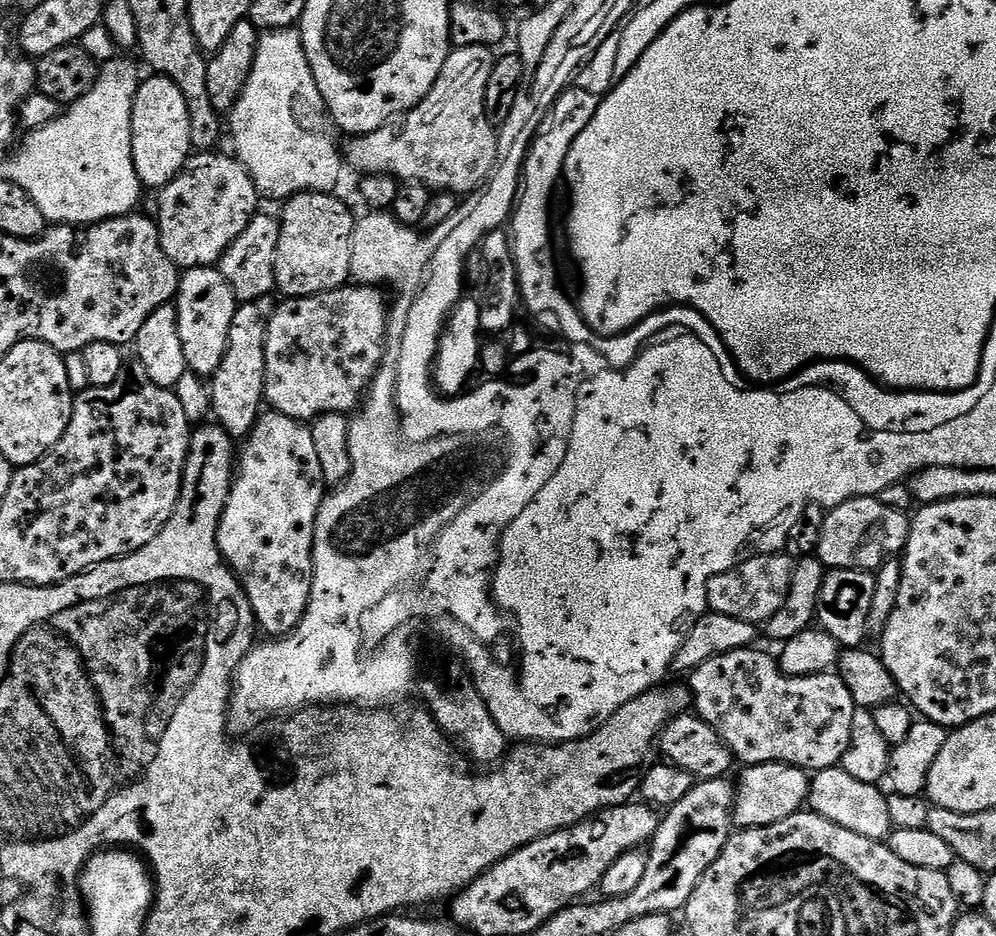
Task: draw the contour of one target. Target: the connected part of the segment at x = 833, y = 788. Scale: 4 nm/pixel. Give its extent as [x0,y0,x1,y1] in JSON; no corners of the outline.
[806,766,893,842]

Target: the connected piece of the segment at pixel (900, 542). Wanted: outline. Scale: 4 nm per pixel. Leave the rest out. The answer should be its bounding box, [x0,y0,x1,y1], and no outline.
[814,496,909,570]

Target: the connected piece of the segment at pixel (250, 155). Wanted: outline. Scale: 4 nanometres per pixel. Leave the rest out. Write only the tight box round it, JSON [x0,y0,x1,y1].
[230,28,342,202]

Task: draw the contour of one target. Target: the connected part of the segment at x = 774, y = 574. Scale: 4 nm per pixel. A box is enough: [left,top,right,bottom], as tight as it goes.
[708,551,793,626]

